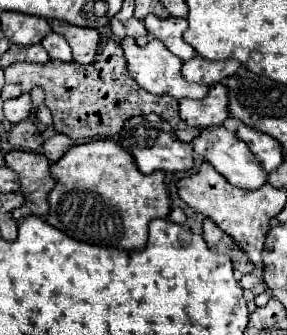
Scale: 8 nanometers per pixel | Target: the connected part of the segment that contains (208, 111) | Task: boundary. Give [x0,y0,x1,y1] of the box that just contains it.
[179,84,229,128]

